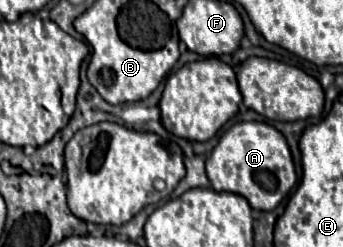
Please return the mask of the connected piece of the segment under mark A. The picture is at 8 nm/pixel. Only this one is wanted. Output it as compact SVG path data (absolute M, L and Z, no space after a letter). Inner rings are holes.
M265 122L233 124L213 148L205 168L215 192L239 194L247 198L255 210L273 210L297 182L291 152L283 134Z

